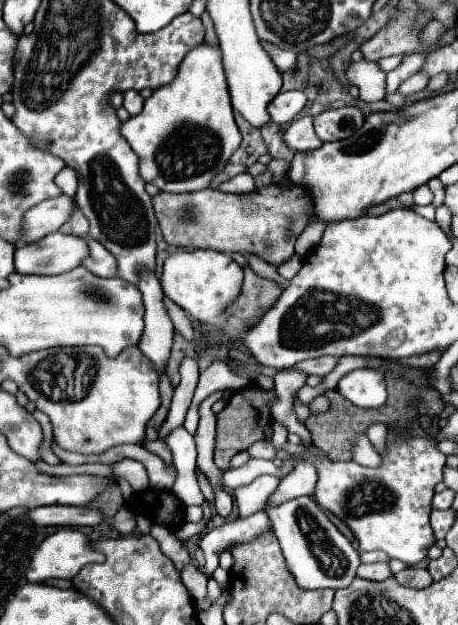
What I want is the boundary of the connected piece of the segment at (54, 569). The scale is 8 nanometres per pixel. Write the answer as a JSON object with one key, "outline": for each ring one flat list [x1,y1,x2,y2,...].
{"outline":[[62,528,48,536,34,552,26,580,44,582,48,578,68,578,72,580,82,566,92,562,102,562,104,556,90,548,90,540,76,530]]}

